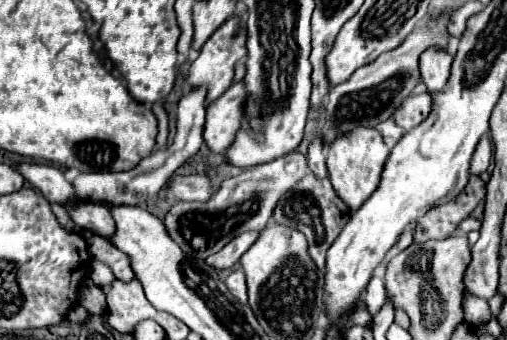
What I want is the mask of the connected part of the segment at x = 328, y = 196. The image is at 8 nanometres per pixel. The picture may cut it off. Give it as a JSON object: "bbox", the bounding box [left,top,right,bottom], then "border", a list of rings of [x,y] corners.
{"bbox":[273,172,351,270],"border":[[[307,172],[303,182],[299,182],[295,188],[285,192],[273,212],[273,220],[279,224],[285,224],[289,228],[297,228],[307,236],[309,242],[309,254],[315,260],[319,270],[325,270],[325,258],[327,250],[331,248],[333,240],[339,236],[343,226],[347,224],[351,214],[351,208],[335,194],[329,178],[315,178],[315,174]]]}

